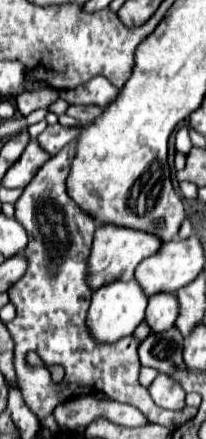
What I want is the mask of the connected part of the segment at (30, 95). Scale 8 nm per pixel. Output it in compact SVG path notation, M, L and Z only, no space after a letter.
M42 87L42 89L26 91L26 93L18 95L18 97L16 97L16 107L18 107L18 111L26 117L26 115L30 115L30 113L36 111L36 109L42 109L42 107L52 105L56 99L58 99L58 91L56 91L56 89Z

